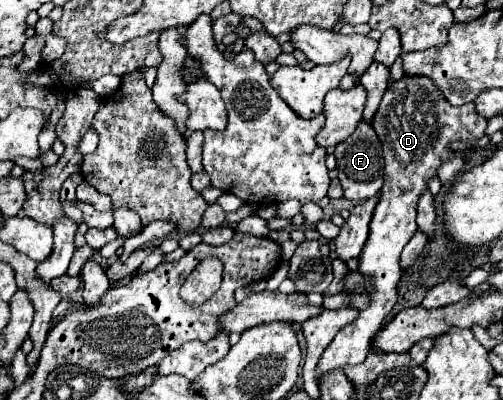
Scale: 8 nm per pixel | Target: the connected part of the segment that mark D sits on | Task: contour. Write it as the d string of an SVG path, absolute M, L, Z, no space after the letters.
M404 74L400 80L390 82L386 94L382 96L380 108L376 110L376 118L372 118L372 128L378 134L380 142L382 142L382 150L384 150L384 186L380 188L378 196L378 204L374 208L374 216L370 222L370 236L368 242L362 248L360 254L360 272L368 274L374 278L374 290L352 290L352 292L366 292L372 298L370 308L360 310L360 316L350 322L348 326L344 326L336 338L330 342L330 346L324 350L320 362L318 362L318 382L322 380L324 374L330 374L332 370L342 370L344 366L356 366L360 362L366 360L368 352L370 352L370 342L374 338L374 334L382 328L382 320L390 314L392 306L396 304L398 298L398 282L402 278L402 268L400 268L400 252L404 248L404 244L416 234L416 202L420 200L420 194L424 190L428 190L428 180L436 176L436 170L448 162L454 156L460 156L464 162L470 160L472 156L472 148L468 150L454 150L450 148L452 142L476 142L484 136L486 130L486 120L480 118L480 114L476 114L476 106L474 102L464 104L464 106L452 106L450 102L446 102L444 94L440 94L440 88L428 78L428 76L410 76Z

